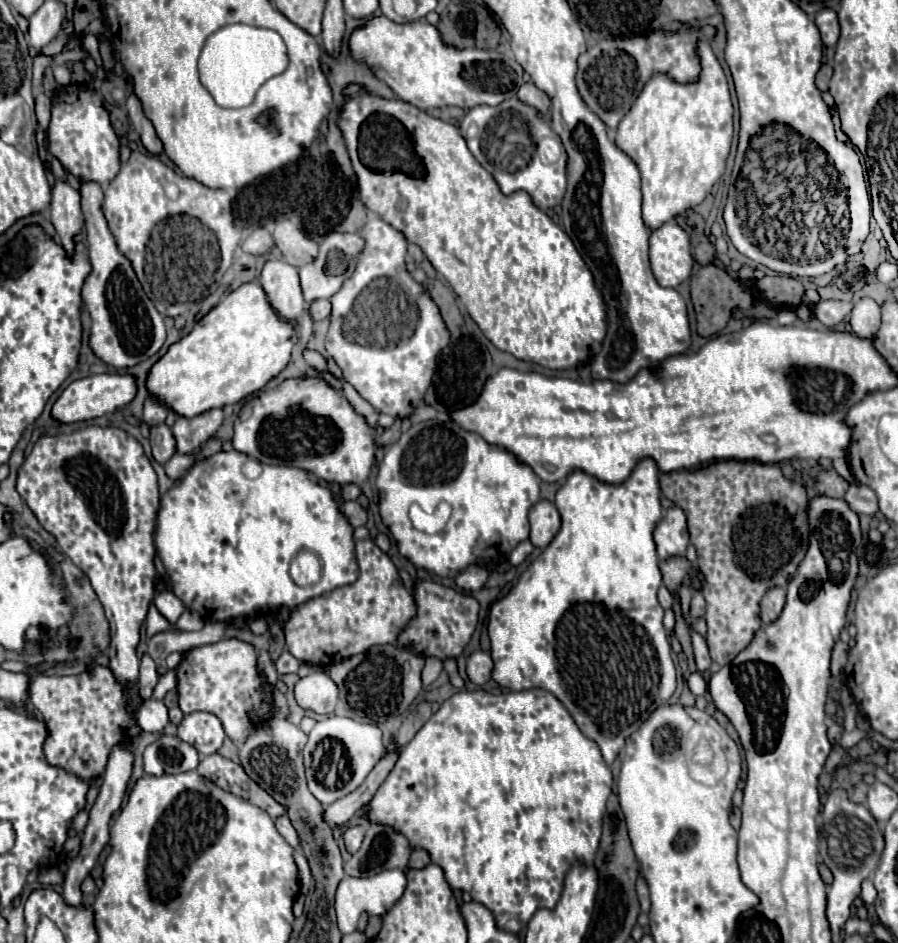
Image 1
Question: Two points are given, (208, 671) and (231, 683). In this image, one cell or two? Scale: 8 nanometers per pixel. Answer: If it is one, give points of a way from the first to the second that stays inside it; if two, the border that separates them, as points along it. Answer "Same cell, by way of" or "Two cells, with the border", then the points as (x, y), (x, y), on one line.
Same cell, by way of (214, 676)

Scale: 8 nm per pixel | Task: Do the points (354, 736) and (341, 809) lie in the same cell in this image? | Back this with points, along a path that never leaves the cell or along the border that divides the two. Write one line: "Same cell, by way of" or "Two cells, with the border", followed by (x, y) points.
Two cells, with the border (324, 807), (344, 798), (344, 796), (349, 796), (356, 788), (359, 788), (362, 782), (370, 775), (374, 766), (385, 756), (386, 748)

